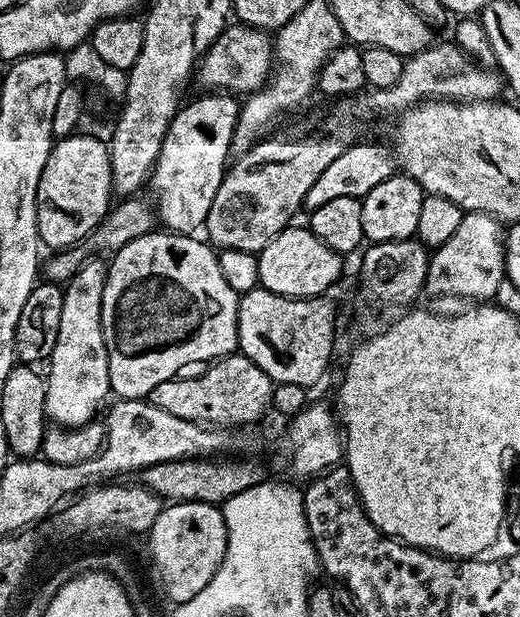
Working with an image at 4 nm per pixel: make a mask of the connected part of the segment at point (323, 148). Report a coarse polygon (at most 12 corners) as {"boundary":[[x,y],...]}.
{"boundary":[[453,42],[396,86],[335,99],[307,136],[267,138],[227,167],[204,232],[262,252],[374,116],[498,100],[504,80]]}

